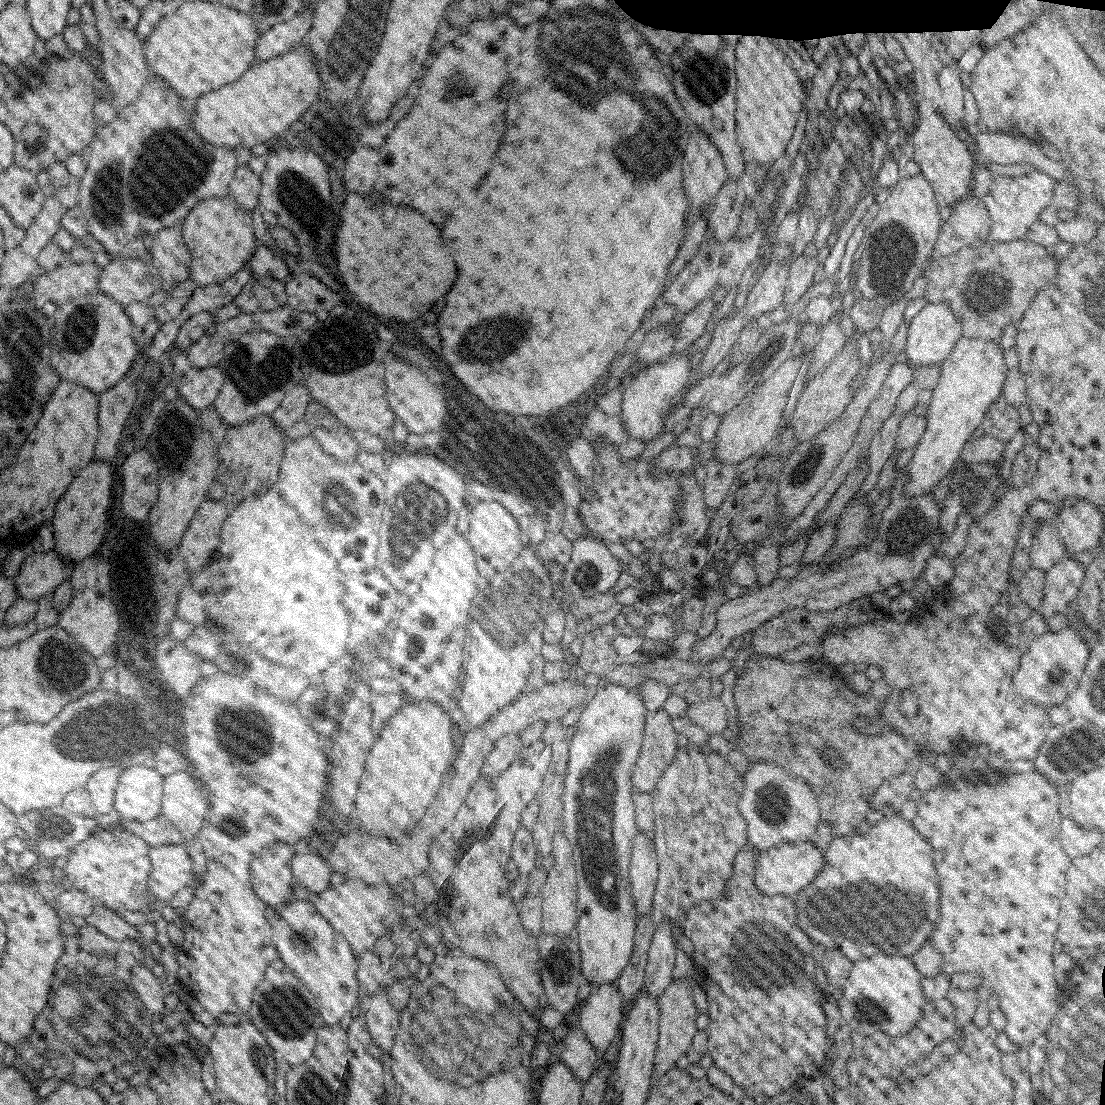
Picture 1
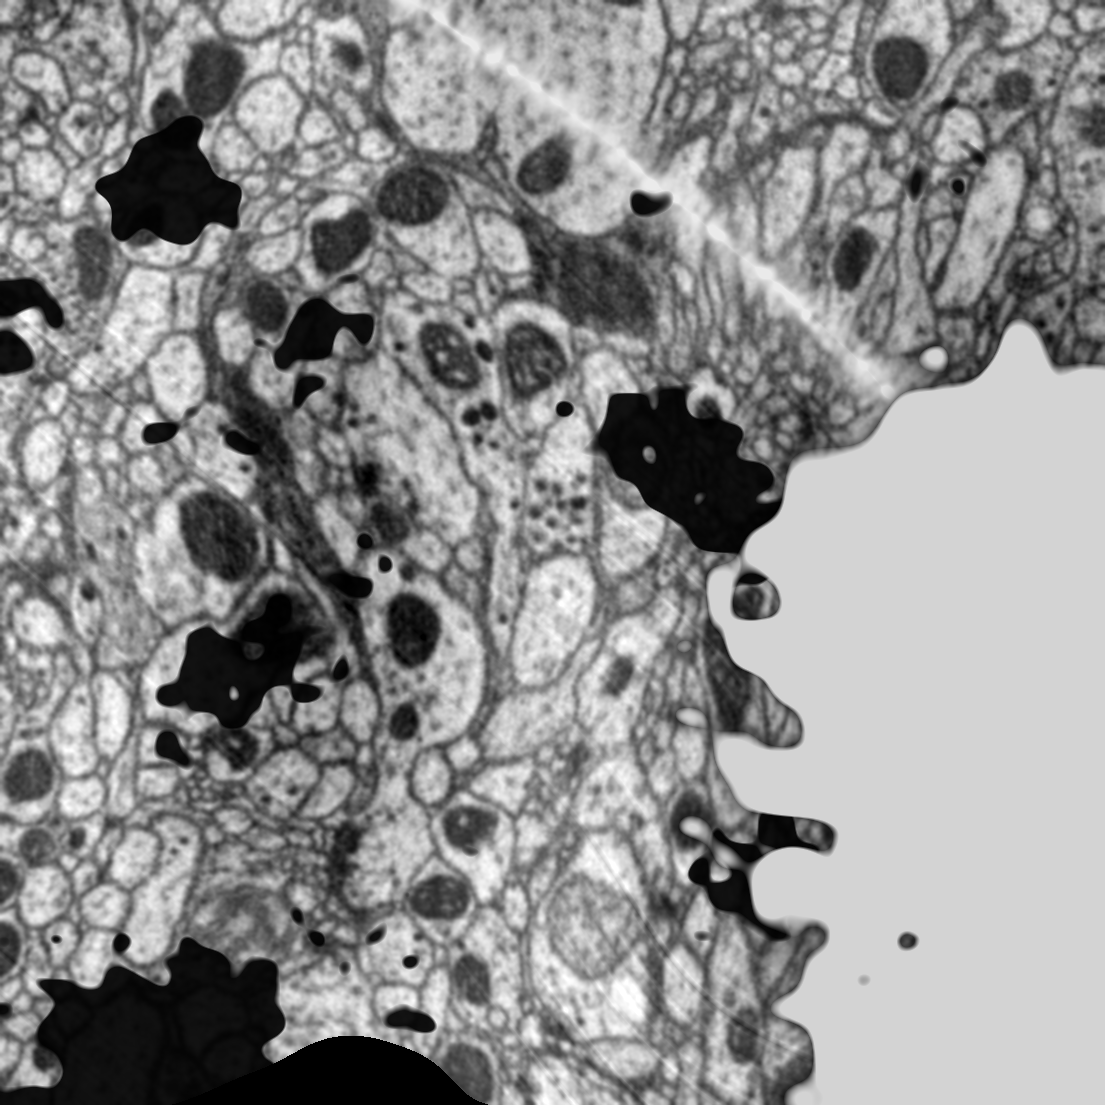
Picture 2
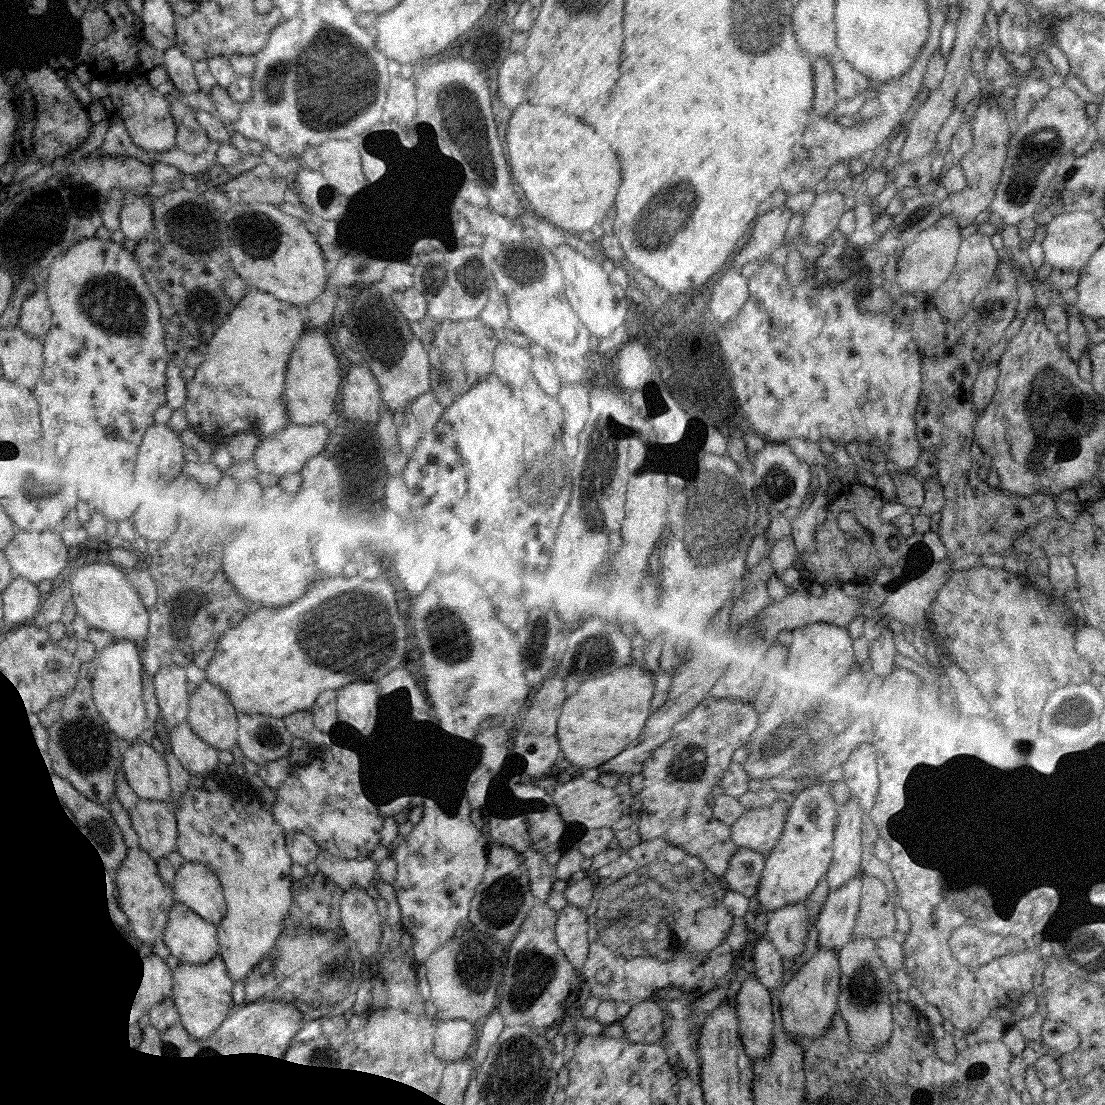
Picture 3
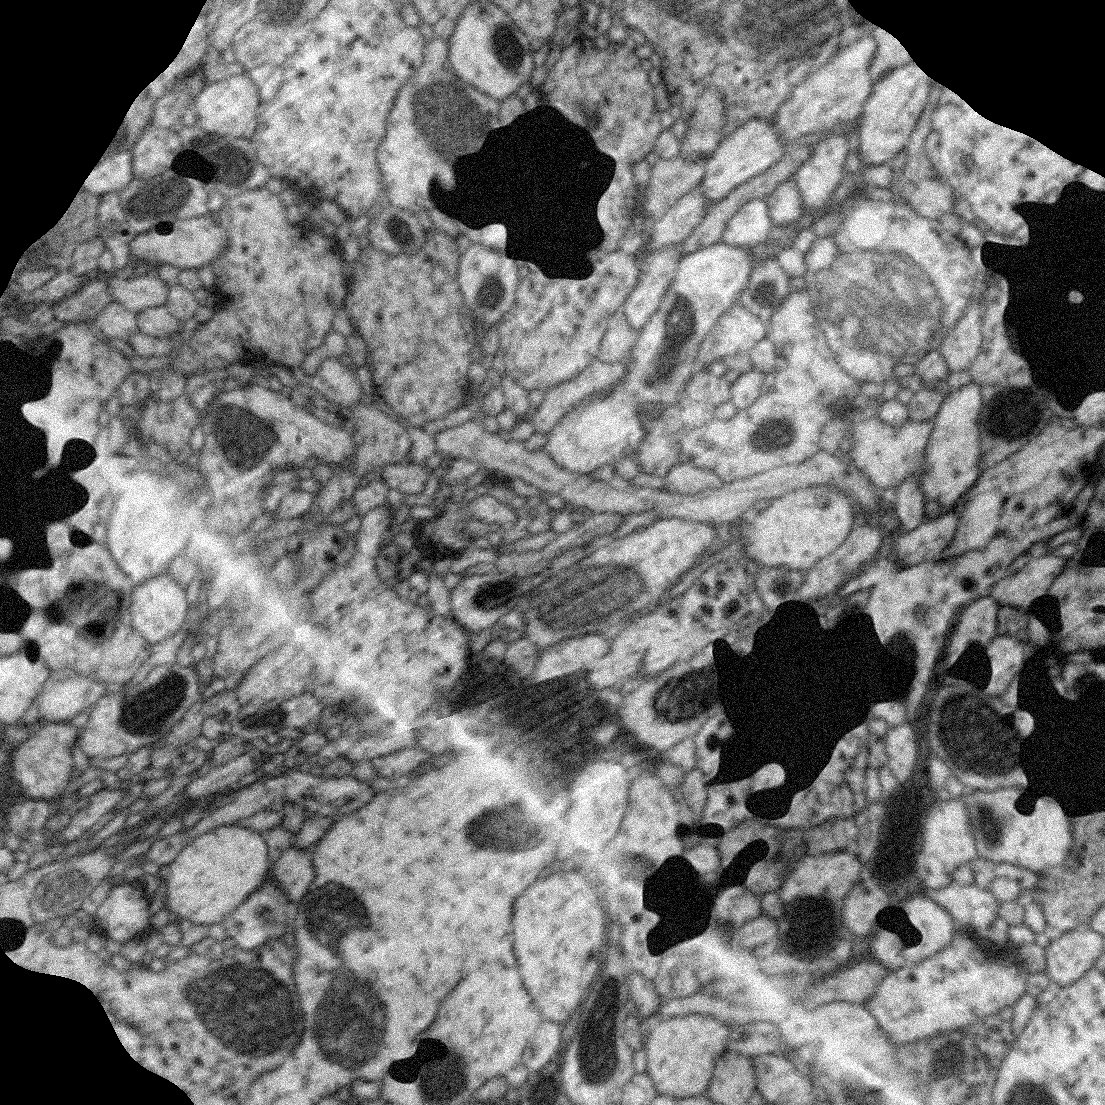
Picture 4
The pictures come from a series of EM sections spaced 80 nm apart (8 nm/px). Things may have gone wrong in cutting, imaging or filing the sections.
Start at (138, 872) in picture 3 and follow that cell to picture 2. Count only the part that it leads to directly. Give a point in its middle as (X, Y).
(45, 901)

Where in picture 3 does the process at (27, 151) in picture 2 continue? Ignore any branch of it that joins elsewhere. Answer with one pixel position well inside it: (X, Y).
(146, 113)

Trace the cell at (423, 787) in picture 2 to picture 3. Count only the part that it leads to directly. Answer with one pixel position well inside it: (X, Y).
(488, 766)

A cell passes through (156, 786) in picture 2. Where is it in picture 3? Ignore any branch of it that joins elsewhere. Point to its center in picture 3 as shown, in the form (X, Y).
(197, 758)

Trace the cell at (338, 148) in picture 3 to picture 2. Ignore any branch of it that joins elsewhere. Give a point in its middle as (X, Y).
(236, 154)

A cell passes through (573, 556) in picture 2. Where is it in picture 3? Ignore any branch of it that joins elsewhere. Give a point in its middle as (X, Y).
(603, 719)

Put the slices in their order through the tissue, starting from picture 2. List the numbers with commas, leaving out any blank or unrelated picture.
2, 1, 4, 3

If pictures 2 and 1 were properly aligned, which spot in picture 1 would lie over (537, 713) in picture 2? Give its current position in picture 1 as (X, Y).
(383, 852)

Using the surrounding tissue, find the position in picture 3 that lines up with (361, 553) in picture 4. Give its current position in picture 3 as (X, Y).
(896, 430)

